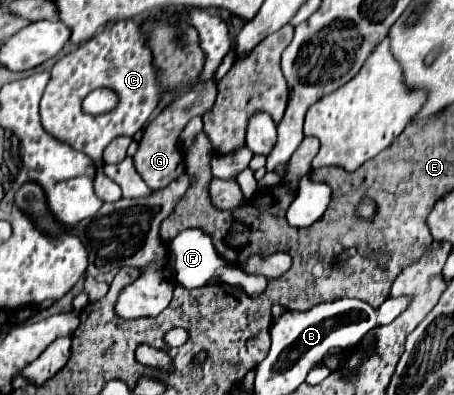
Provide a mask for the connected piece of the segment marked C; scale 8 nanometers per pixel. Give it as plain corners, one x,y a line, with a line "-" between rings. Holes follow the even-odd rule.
124,19
124,21
118,21
118,23
112,23
112,25
110,25
110,27
106,27
104,31
100,31
100,33
96,33
96,35
94,35
94,37
92,37
92,39
90,39
88,43
85,42
87,41
82,41
82,43
77,43
77,44
84,43
84,45
80,45
80,47
78,47
76,51
72,51
72,53
68,53
68,55
64,55
62,59
58,59
58,61
56,61
56,65
52,67
52,71
50,71
50,81
48,81
48,85
46,85
46,91
44,91
44,95
42,95
42,101
40,101
40,121
42,121
42,127
44,127
44,129
46,129
46,131
48,131
48,133
50,133
52,137
54,137
54,139
58,139
58,141
62,141
62,143
68,143
70,147
74,147
74,149
78,149
78,151
82,151
82,153
86,153
86,155
88,155
88,157
90,157
90,159
92,159
94,163
98,163
98,161
102,161
102,151
104,151
104,149
106,149
106,147
110,145
110,141
114,141
116,137
122,137
122,135
128,135
128,137
132,137
132,135
134,135
136,131
140,131
140,129
144,127
144,123
148,121
148,117
152,115
152,111
154,111
154,109
158,107
158,103
160,103
160,99
162,99
162,95
164,95
164,93
168,93
168,89
160,85
160,79
158,79
158,75
156,75
156,69
154,69
154,57
152,57
152,51
150,51
150,47
148,47
148,43
146,43
146,33
142,33
142,29
140,29
140,21
132,21
132,19
-
100,87
110,87
110,89
112,89
112,91
114,91
114,93
118,95
118,105
116,105
116,107
114,107
112,111
106,111
106,113
100,113
100,115
88,115
88,113
84,113
84,111
82,111
82,101
84,101
84,97
86,97
86,95
88,95
90,91
94,91
94,89
100,89

